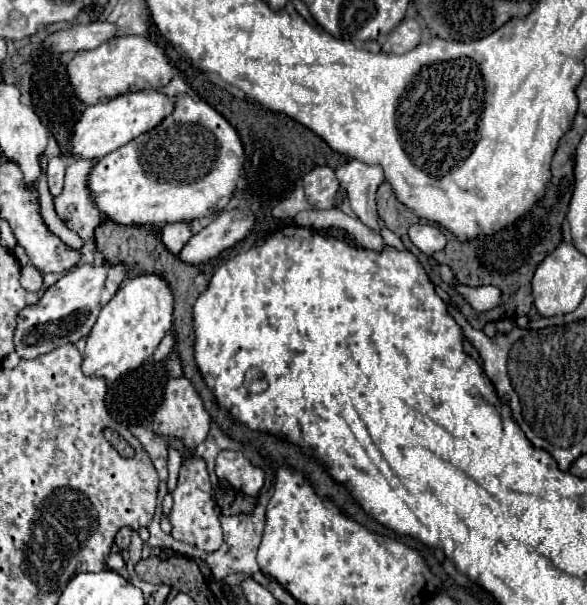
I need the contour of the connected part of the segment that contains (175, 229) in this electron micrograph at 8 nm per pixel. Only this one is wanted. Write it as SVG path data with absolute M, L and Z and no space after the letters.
M185 220L185 222L171 222L171 224L165 224L163 230L161 230L161 238L163 238L163 244L169 248L169 252L173 254L179 254L183 250L183 246L191 240L193 232L191 232L191 222Z

